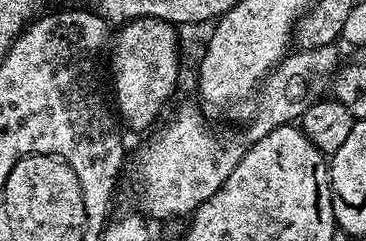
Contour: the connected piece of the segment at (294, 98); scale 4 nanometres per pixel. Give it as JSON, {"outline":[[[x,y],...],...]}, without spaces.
{"outline":[[[331,45],[289,53],[264,79],[258,94],[260,103],[256,106],[256,115],[253,116],[248,131],[245,134],[232,134],[224,143],[220,143],[215,132],[208,127],[208,122],[204,119],[205,111],[199,105],[182,107],[169,120],[168,126],[162,127],[149,140],[148,147],[137,156],[136,163],[132,166],[136,194],[140,197],[139,209],[149,219],[195,214],[203,202],[210,200],[210,196],[214,196],[214,192],[226,184],[230,172],[238,168],[242,156],[252,143],[274,132],[274,128],[295,123],[303,116],[310,105],[310,97],[300,87],[300,82],[316,82],[324,77],[327,79],[342,62],[336,49],[335,45]]]}

